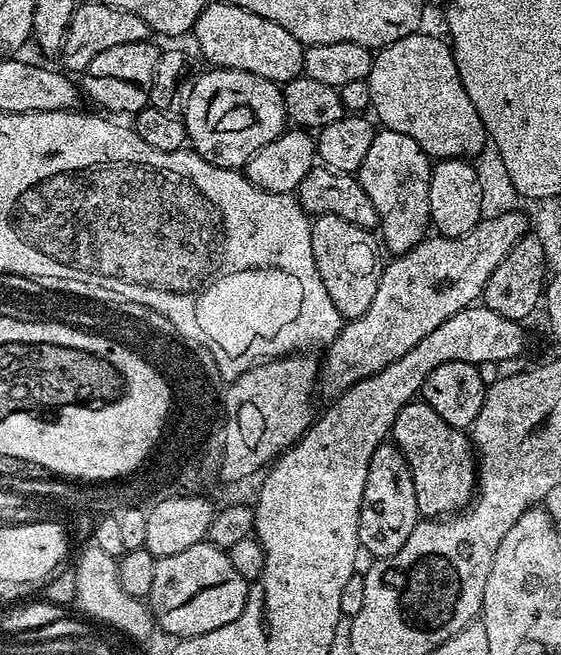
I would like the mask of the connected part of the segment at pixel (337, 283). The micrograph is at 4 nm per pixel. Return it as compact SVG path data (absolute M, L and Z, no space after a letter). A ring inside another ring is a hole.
M326 214L312 220L316 269L322 278L322 286L326 286L326 294L330 294L330 302L334 302L345 321L357 320L370 310L370 302L374 302L382 271L382 259L376 253L375 244L378 244L377 237L369 229L354 226L354 222L346 222L346 218Z

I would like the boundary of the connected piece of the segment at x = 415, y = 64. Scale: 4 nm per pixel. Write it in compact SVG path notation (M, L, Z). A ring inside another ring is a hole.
M424 35L407 36L398 42L387 44L373 55L372 69L367 78L372 99L371 111L376 112L375 119L384 128L410 134L410 138L414 138L414 142L422 146L429 158L454 160L479 157L485 151L484 144L489 143L488 133L484 130L478 110L474 110L474 102L470 102L470 94L466 94L466 86L462 86L462 78L452 49L438 37Z

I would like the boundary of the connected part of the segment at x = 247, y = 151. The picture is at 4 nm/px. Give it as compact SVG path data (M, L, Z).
M215 66L207 69L192 81L192 89L187 100L183 101L182 119L188 131L188 144L191 151L197 152L206 162L219 168L243 169L251 156L266 142L274 142L286 128L284 115L284 94L281 85L270 82L266 78L258 78L258 74L250 74L242 70L230 70Z

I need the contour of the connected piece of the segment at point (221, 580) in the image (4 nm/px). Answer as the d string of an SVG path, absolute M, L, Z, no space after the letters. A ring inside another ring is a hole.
M207 542L190 546L179 554L157 556L154 562L154 578L146 603L151 611L155 627L169 632L172 638L197 636L218 626L234 622L249 607L249 581L234 570L225 549Z

